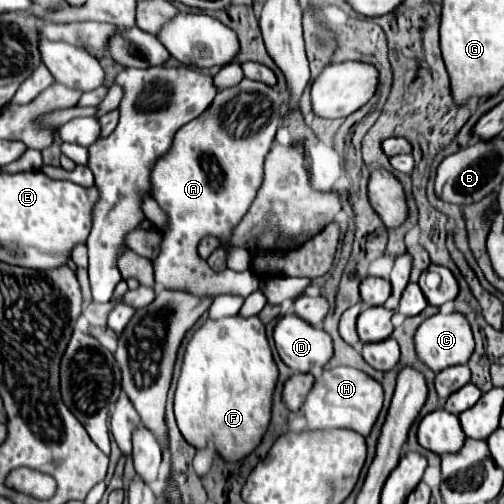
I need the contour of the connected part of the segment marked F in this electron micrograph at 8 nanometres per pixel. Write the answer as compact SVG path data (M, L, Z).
M258 317L208 319L188 341L176 387L174 413L180 433L196 449L214 445L224 461L248 457L270 425L276 381L278 367Z

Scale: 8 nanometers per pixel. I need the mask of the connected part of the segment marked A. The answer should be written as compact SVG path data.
M244 79L236 87L218 91L212 105L200 117L192 119L182 129L178 129L170 153L160 157L152 169L154 199L168 213L170 219L168 229L164 231L162 251L154 261L156 289L176 289L192 293L196 297L212 297L212 299L218 295L247 297L259 289L260 279L250 269L243 273L229 268L222 272L213 271L206 261L198 257L196 247L208 235L220 241L228 239L234 227L242 221L242 217L250 209L264 179L264 159L274 143L276 131L280 127L280 117L282 117L282 103L278 91L260 81Z

